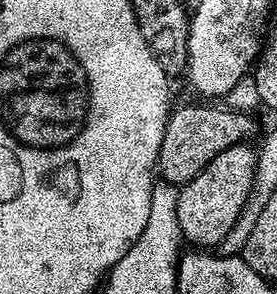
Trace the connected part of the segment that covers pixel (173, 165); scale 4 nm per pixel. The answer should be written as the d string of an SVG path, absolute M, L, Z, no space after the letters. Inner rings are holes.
M215 105L180 106L171 111L166 124L166 132L162 136L162 148L158 163L158 174L171 186L182 188L194 176L198 176L208 167L210 160L218 156L218 152L226 152L226 148L234 148L249 141L248 137L256 130L253 115L231 108L215 110Z

